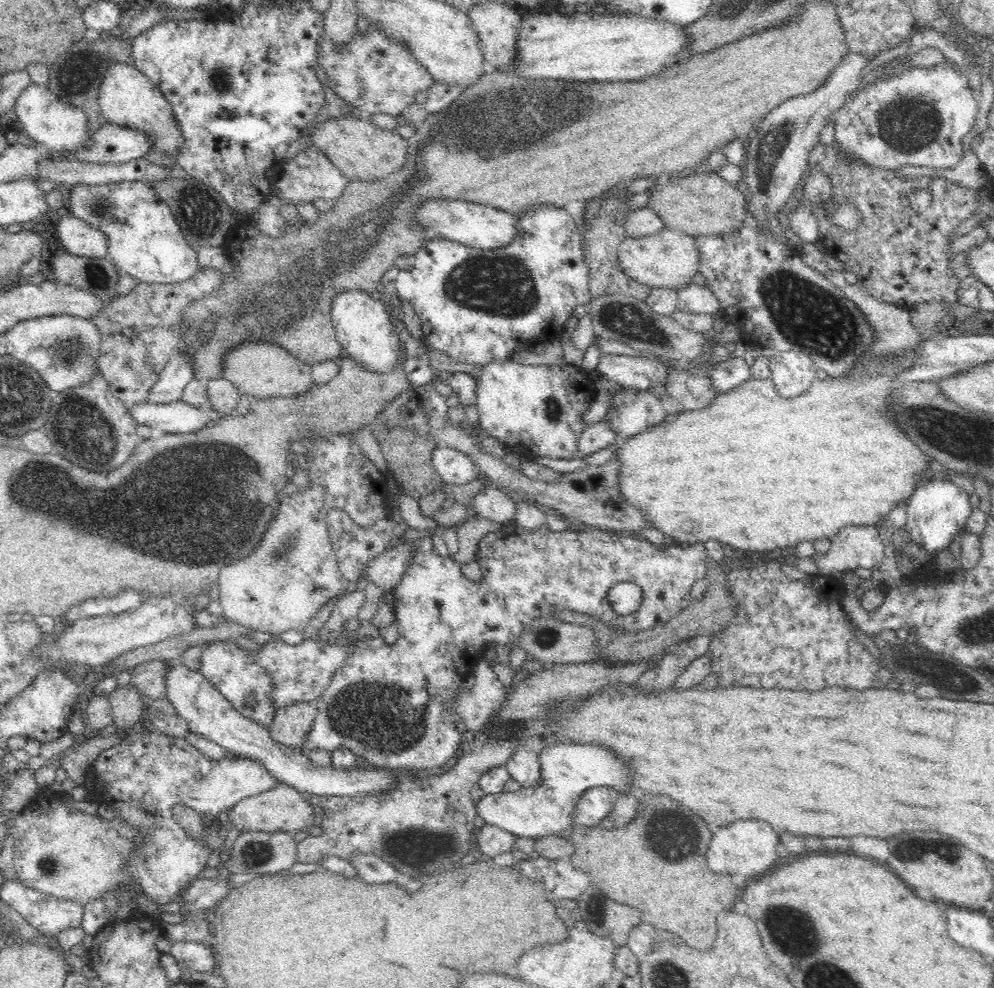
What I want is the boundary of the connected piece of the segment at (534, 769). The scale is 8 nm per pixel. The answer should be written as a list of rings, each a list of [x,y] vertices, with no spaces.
[[[520,746],[504,765],[511,778],[518,781],[522,787],[536,787],[541,780],[539,752]]]

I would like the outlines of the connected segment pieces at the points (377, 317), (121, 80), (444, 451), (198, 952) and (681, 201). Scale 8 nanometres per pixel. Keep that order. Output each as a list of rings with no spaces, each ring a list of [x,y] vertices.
[[[347,290],[338,293],[331,305],[331,323],[345,357],[356,359],[362,367],[377,374],[388,374],[400,359],[406,360],[405,349],[394,333],[395,321],[390,320],[388,311],[378,299],[370,297],[369,293]]]
[[[120,61],[110,63],[103,75],[97,102],[110,124],[145,132],[147,136],[151,136],[154,151],[158,150],[166,156],[172,156],[174,151],[184,145],[180,127],[172,113],[172,105],[168,103],[160,89],[134,64],[129,65]]]
[[[444,445],[433,450],[432,464],[446,483],[466,484],[481,474],[481,468],[465,452]]]
[[[189,937],[171,941],[170,953],[189,970],[216,972],[215,950],[202,945],[202,943],[194,942]]]
[[[698,172],[667,183],[656,181],[647,191],[649,207],[663,220],[665,227],[686,235],[722,236],[726,232],[738,232],[748,212],[748,194],[713,172]]]

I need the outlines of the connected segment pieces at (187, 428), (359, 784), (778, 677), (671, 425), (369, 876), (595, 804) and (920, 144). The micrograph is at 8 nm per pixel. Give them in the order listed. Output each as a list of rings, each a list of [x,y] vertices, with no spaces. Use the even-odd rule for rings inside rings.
[[[182,399],[168,404],[154,404],[150,401],[135,404],[130,406],[129,412],[137,424],[145,424],[168,434],[198,432],[200,428],[223,416],[212,406],[204,411],[200,407],[184,403]]]
[[[170,662],[168,663],[170,665],[170,668],[168,668],[168,674],[166,674],[166,698],[174,705],[174,709],[177,711],[177,714],[184,718],[184,721],[186,721],[186,724],[188,724],[189,729],[192,732],[195,732],[197,735],[203,736],[204,738],[207,738],[208,740],[211,740],[212,742],[215,742],[216,744],[219,744],[220,746],[224,746],[226,749],[228,749],[229,752],[232,752],[235,756],[242,757],[242,758],[251,758],[252,760],[255,760],[258,764],[261,764],[265,770],[267,770],[276,780],[278,783],[284,783],[288,786],[291,786],[292,788],[295,788],[296,790],[299,790],[302,793],[309,792],[310,794],[316,794],[316,796],[322,796],[322,795],[330,795],[330,796],[360,796],[360,795],[375,795],[376,793],[384,792],[385,790],[391,789],[392,787],[395,787],[397,785],[397,782],[400,779],[407,779],[408,775],[416,775],[416,774],[408,774],[408,772],[395,770],[394,773],[389,773],[386,771],[378,771],[377,767],[374,768],[374,770],[366,770],[366,769],[358,769],[358,768],[350,768],[350,770],[344,770],[344,769],[335,769],[331,765],[328,765],[327,767],[318,766],[312,763],[310,759],[308,758],[307,754],[302,753],[301,751],[297,751],[294,748],[290,748],[289,746],[280,744],[279,742],[276,742],[272,737],[270,736],[270,731],[268,731],[268,728],[262,726],[260,723],[256,723],[254,720],[251,720],[250,718],[247,718],[246,716],[243,716],[236,708],[233,708],[232,704],[230,704],[230,701],[224,697],[224,695],[210,682],[200,671],[192,670],[184,665],[184,663],[181,662]]]
[[[774,558],[761,566],[734,565],[727,570],[727,580],[728,589],[738,601],[739,608],[732,616],[732,622],[724,630],[712,635],[708,648],[712,655],[712,672],[722,674],[720,686],[776,686],[790,690],[822,690],[826,686],[852,686],[856,690],[864,690],[884,688],[893,680],[890,669],[872,657],[871,649],[864,647],[852,633],[856,624],[844,611],[842,600],[845,590],[842,588],[841,580],[820,574],[808,575],[803,580],[793,580],[784,574],[781,564]]]
[[[862,283],[847,284],[843,291],[848,299],[855,302],[860,311],[868,317],[870,325],[874,327],[876,333],[876,342],[872,342],[868,346],[868,350],[858,358],[856,366],[844,379],[832,379],[827,377],[825,380],[816,378],[812,381],[810,388],[801,394],[792,398],[784,398],[778,394],[774,381],[770,378],[766,379],[750,379],[740,384],[740,386],[732,388],[732,390],[718,391],[717,395],[711,399],[709,397],[706,406],[701,409],[684,409],[684,412],[676,414],[672,420],[664,419],[659,425],[653,426],[648,430],[635,434],[630,438],[618,441],[619,449],[615,458],[619,460],[620,470],[618,475],[619,491],[623,497],[636,508],[639,508],[651,526],[677,540],[682,545],[693,545],[696,543],[706,543],[708,540],[717,540],[724,544],[727,549],[734,554],[743,554],[750,550],[754,552],[762,552],[769,550],[776,554],[779,550],[786,546],[795,546],[802,541],[814,541],[817,538],[832,538],[841,528],[850,525],[876,525],[882,517],[888,516],[894,505],[898,503],[907,504],[908,499],[912,496],[916,485],[920,481],[929,480],[934,477],[928,469],[928,461],[930,458],[924,456],[906,436],[900,428],[896,428],[892,424],[892,420],[888,418],[888,404],[891,392],[904,382],[898,381],[898,376],[908,372],[910,367],[915,365],[917,359],[917,348],[932,336],[924,336],[909,319],[909,311],[904,308],[890,304],[869,294],[866,287]],[[920,472],[928,474],[928,478],[921,478]]]
[[[358,852],[351,861],[356,868],[358,877],[370,884],[382,884],[382,882],[395,882],[399,872],[394,865],[380,860],[375,854]]]
[[[609,786],[588,788],[574,810],[574,824],[598,827],[613,809],[620,794]]]
[[[944,60],[934,66],[930,67],[916,67],[911,66],[908,70],[902,71],[900,74],[894,74],[889,77],[881,78],[878,77],[871,84],[867,84],[854,96],[854,100],[849,100],[847,104],[840,108],[832,115],[833,123],[835,124],[835,141],[840,143],[840,151],[845,154],[845,160],[852,164],[867,164],[867,166],[874,166],[879,170],[897,170],[907,166],[918,166],[918,167],[929,167],[933,169],[954,169],[959,162],[962,160],[965,152],[962,149],[963,138],[972,128],[978,113],[978,97],[970,88],[968,79],[966,79],[966,73],[963,69],[954,69],[954,65],[948,60]]]

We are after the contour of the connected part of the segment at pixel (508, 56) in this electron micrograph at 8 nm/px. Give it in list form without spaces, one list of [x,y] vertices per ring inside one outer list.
[[[482,2],[473,4],[467,12],[480,39],[481,49],[485,56],[485,62],[490,69],[508,70],[515,61],[517,55],[516,37],[519,35],[521,14],[497,2]]]

